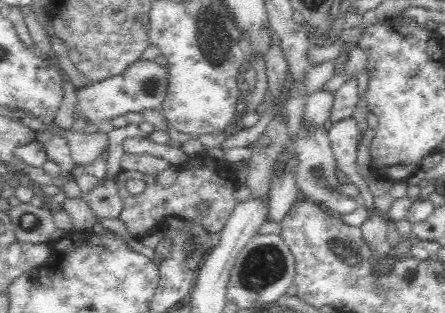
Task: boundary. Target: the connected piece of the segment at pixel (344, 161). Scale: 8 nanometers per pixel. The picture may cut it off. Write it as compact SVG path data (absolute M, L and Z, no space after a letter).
M354 118L334 124L327 134L337 167L346 174L348 182L356 186L367 210L373 209L373 196L366 186L367 180L362 177L358 169L356 148L359 147L359 131Z

